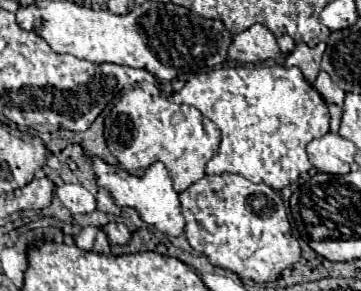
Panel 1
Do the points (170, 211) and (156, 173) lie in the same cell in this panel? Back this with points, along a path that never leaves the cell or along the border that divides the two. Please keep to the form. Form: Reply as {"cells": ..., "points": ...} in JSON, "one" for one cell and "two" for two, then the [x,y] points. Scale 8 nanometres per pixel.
{"cells":"one","points":[[168,208]]}

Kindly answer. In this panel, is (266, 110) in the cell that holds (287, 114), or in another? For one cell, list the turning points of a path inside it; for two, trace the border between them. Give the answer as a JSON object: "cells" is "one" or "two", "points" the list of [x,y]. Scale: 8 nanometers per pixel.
{"cells":"one","points":[[277,110]]}

